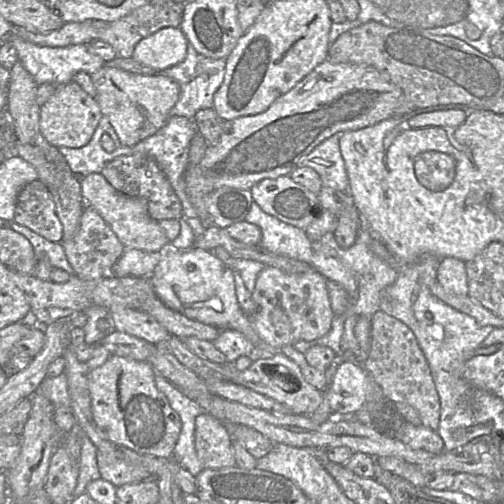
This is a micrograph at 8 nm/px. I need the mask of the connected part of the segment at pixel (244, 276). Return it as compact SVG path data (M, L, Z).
M229 257L224 264L233 271L238 303L245 314L251 316L257 309L252 292L258 274L265 267L263 263Z

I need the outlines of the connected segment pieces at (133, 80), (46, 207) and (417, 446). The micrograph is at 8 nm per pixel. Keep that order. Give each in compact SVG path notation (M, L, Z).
M104 65L90 76L97 92L95 101L102 115L109 119L122 146L134 146L162 128L169 119L170 111L180 96L178 83L164 75L140 75Z
M35 180L20 191L13 222L55 243L63 241L63 227L48 188Z
M368 375L366 400L355 416L360 423L392 436L413 450L425 450L433 455L444 452L444 442L438 432L407 422L384 396L381 387Z

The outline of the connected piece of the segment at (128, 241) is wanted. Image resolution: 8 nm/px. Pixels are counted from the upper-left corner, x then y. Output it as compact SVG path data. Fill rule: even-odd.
M91 173L80 179L84 206L91 206L111 228L126 249L134 248L146 252L165 252L170 241L148 213L148 203L144 198L131 197L118 192L102 173Z

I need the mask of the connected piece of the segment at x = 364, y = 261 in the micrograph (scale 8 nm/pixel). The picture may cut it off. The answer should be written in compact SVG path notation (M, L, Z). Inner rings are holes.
M254 201L244 221L255 224L261 229L261 240L258 244L260 248L270 253L310 264L327 280L339 284L348 295L349 307L346 313L344 315L334 315L331 329L326 335L313 341L298 341L294 345L285 345L280 349L282 354L286 355L300 368L308 364L304 354L312 346L329 347L338 355L341 351L341 339L346 318L353 315L372 317L380 311L383 291L394 284L398 277L397 267L385 262L372 251L371 243L378 238L362 219L355 243L347 249L343 249L337 244L334 233L326 233L319 240L310 241L305 230L282 222L278 218L265 213Z

